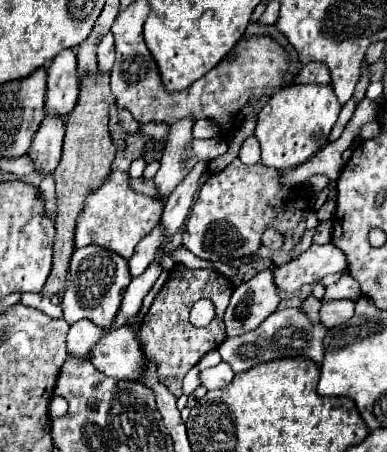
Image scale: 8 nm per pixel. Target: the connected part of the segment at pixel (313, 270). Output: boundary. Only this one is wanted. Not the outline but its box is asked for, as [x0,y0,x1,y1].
[273,244,347,296]

